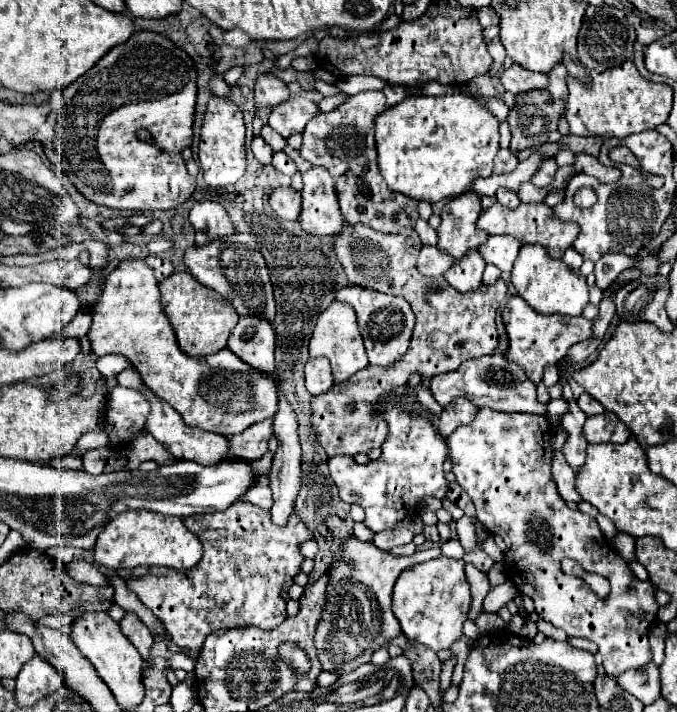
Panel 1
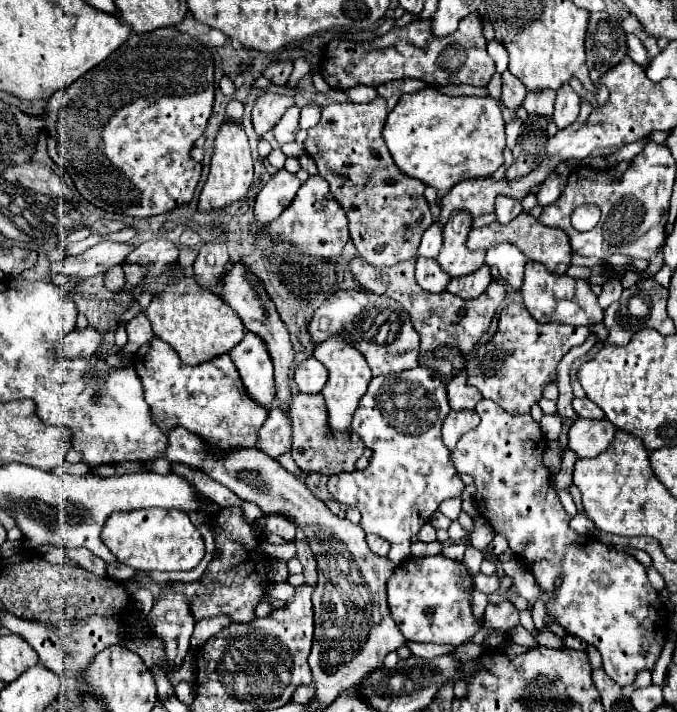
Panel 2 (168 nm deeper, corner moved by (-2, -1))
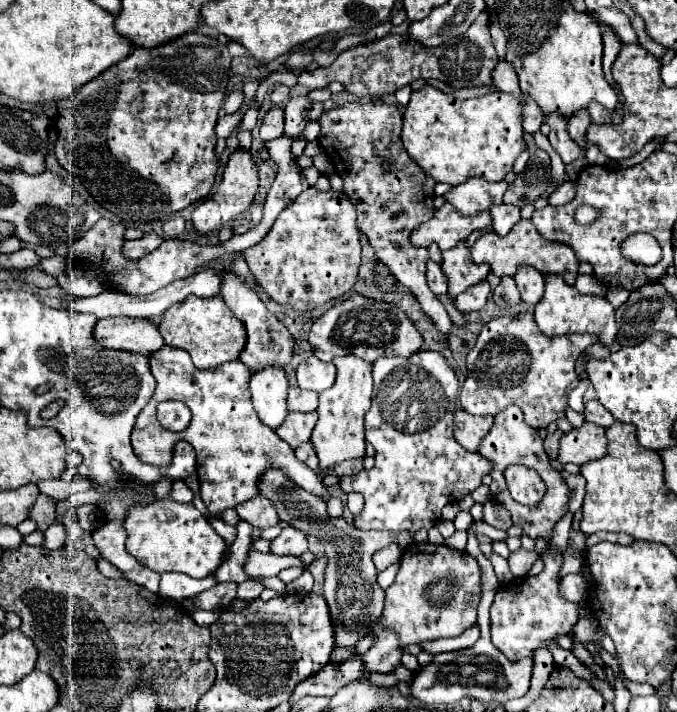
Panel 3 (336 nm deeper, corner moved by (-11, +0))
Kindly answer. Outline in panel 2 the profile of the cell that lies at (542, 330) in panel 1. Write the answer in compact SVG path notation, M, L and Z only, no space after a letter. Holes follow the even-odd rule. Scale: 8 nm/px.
M513 301L499 313L499 325L497 325L495 335L485 345L479 345L471 353L471 361L467 361L467 367L465 367L467 385L479 389L485 399L497 401L511 415L529 413L531 405L541 401L543 387L557 381L557 363L563 359L563 355L569 349L573 349L575 345L585 343L589 335L591 335L589 329L583 329L583 327L571 327L571 325L559 325L559 323L551 323L551 325L537 323L527 313L525 305L521 301Z

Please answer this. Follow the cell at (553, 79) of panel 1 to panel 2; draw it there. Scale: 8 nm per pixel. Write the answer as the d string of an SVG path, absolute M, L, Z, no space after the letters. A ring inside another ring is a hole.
M563 85L561 91L557 91L557 101L555 101L555 113L553 113L553 123L563 129L569 127L577 115L579 115L579 97L571 89L571 85Z

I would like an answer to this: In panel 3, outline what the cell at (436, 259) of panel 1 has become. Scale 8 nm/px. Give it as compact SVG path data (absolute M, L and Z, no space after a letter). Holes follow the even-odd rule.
M428 260L428 264L426 264L426 280L428 280L430 290L432 290L436 296L448 294L448 280L446 280L440 264Z

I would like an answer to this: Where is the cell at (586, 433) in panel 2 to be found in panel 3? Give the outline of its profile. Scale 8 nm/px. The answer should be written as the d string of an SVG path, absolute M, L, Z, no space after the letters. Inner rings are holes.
M584 422L580 428L570 430L560 440L560 454L558 460L562 464L586 464L592 460L600 460L608 452L608 438L606 430Z

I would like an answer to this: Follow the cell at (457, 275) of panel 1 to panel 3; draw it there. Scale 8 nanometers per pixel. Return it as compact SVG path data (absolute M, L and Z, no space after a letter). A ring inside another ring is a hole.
M484 280L480 284L474 284L472 288L464 290L462 294L456 296L456 308L460 312L470 312L470 310L480 310L486 304L486 298L490 294L490 284Z

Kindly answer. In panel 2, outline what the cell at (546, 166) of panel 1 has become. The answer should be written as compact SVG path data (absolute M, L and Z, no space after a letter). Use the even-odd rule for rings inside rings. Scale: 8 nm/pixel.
M551 175L547 177L547 181L541 185L541 191L537 193L537 205L545 207L551 205L553 201L557 201L557 197L563 193L565 189L565 179L559 175Z

